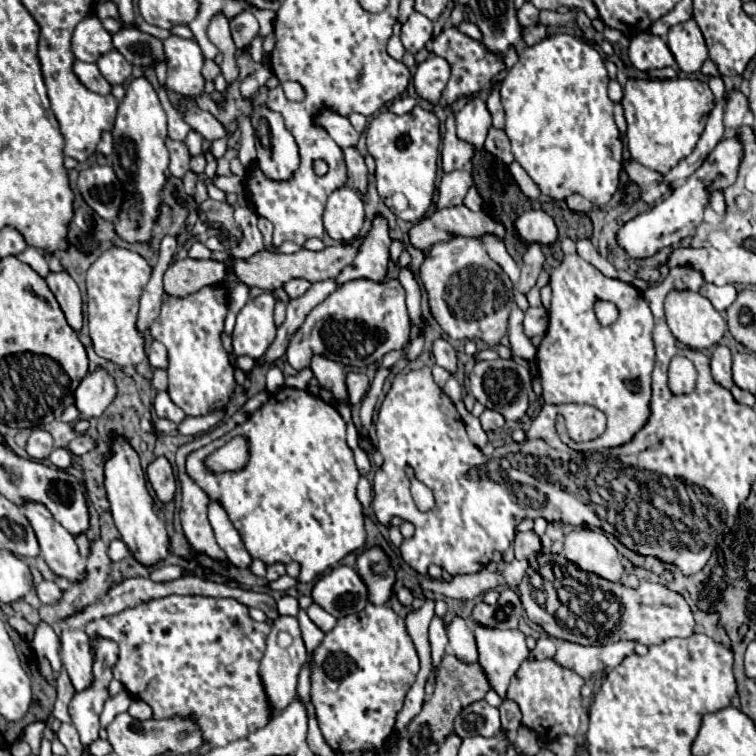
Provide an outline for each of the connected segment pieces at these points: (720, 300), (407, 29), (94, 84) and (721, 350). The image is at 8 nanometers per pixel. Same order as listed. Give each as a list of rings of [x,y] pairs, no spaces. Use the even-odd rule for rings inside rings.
[[[703,284],[699,290],[701,296],[705,296],[719,312],[727,310],[733,300],[737,298],[737,290],[733,284],[725,284],[725,286],[713,286],[713,284]]]
[[[413,12],[401,30],[401,42],[407,52],[415,54],[421,50],[433,36],[433,22],[419,12]]]
[[[75,60],[75,74],[79,76],[79,80],[91,92],[97,92],[101,96],[111,94],[111,86],[107,88],[107,80],[101,76],[101,72],[99,72],[99,68],[95,64],[87,64],[87,62],[81,62],[81,60]]]
[[[723,344],[715,346],[715,350],[711,354],[711,374],[713,374],[715,382],[721,384],[723,388],[727,388],[727,390],[733,388],[733,378],[731,378],[731,352]]]

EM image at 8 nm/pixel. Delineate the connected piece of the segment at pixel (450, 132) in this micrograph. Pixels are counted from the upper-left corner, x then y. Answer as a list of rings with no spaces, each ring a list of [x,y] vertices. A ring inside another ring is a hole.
[[[449,116],[445,122],[447,132],[443,136],[443,148],[441,148],[441,168],[445,174],[467,166],[473,158],[473,146],[457,138],[453,120],[455,120],[455,116]]]

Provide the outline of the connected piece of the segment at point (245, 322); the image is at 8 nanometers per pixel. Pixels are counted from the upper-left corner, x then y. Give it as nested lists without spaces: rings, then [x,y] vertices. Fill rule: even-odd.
[[[263,292],[251,298],[237,314],[233,328],[233,354],[259,358],[275,338],[273,322],[275,298],[271,292]]]

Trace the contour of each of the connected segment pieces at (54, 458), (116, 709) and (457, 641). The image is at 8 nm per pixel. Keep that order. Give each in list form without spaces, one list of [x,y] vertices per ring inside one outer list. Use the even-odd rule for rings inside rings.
[[[55,448],[55,450],[51,452],[49,460],[51,460],[57,468],[61,468],[61,470],[67,470],[67,468],[71,466],[71,454],[69,454],[67,448]]]
[[[121,690],[117,696],[111,696],[111,698],[105,702],[105,708],[103,708],[103,712],[101,712],[101,728],[107,728],[109,722],[111,722],[117,714],[127,712],[131,702],[133,702],[133,696],[131,696],[127,690]]]
[[[455,616],[447,624],[447,638],[449,638],[449,650],[461,662],[477,662],[477,644],[473,642],[473,632],[467,620]]]

